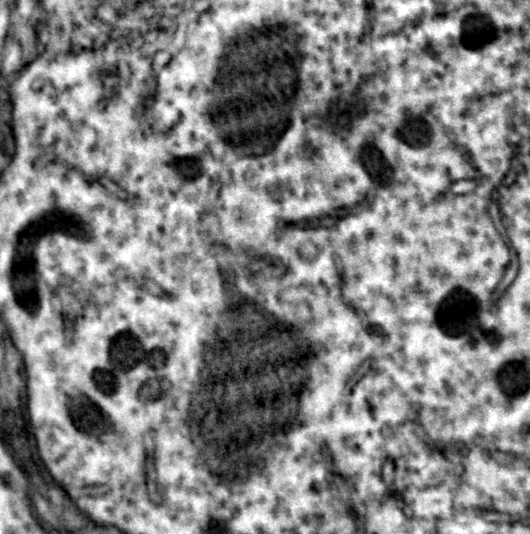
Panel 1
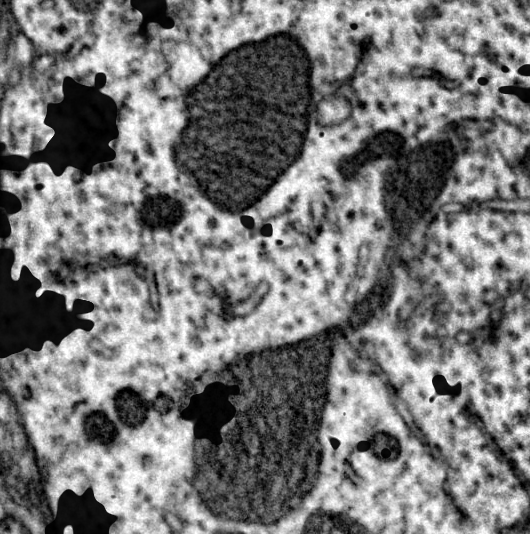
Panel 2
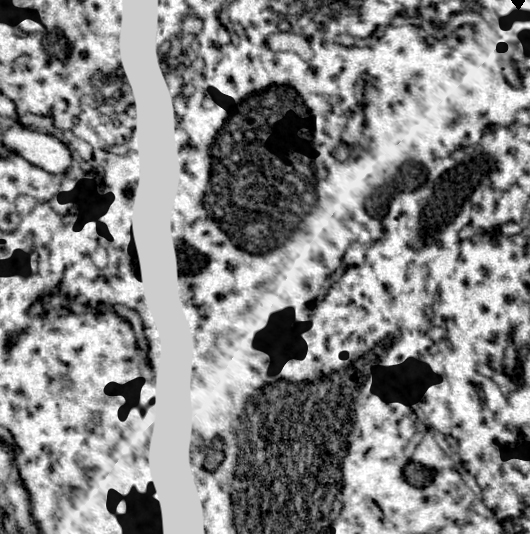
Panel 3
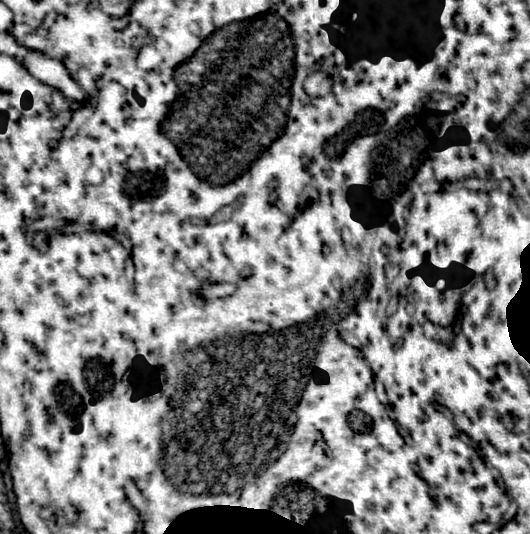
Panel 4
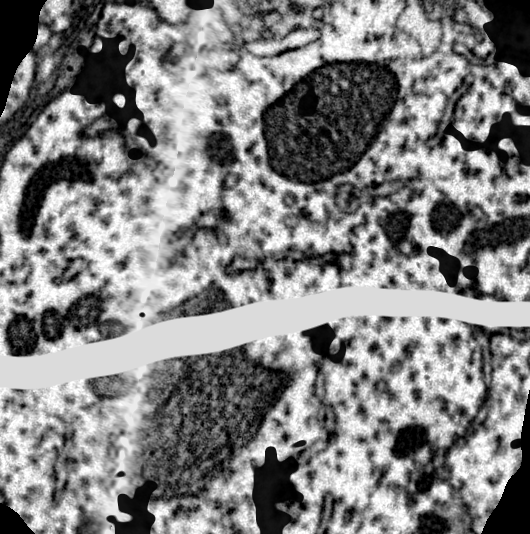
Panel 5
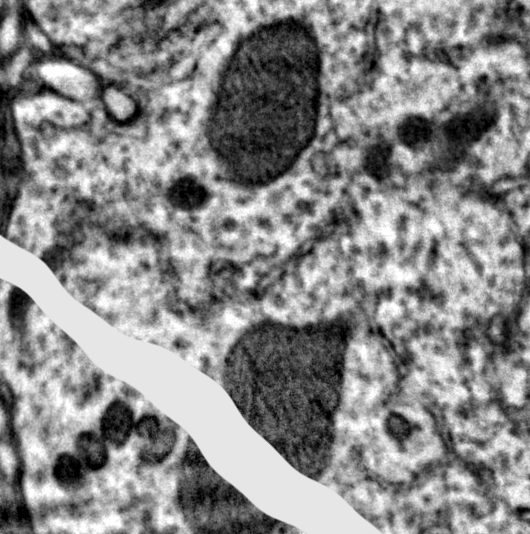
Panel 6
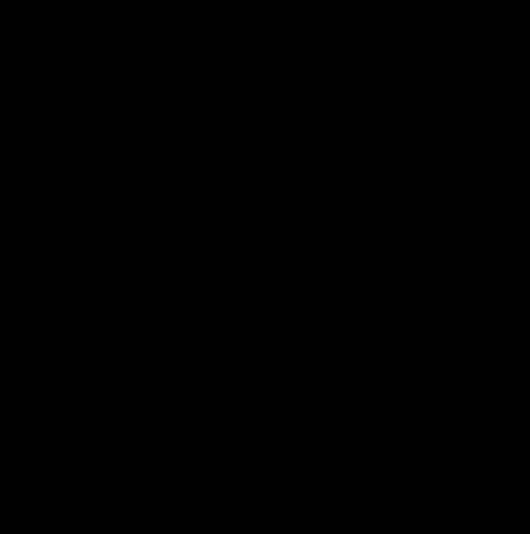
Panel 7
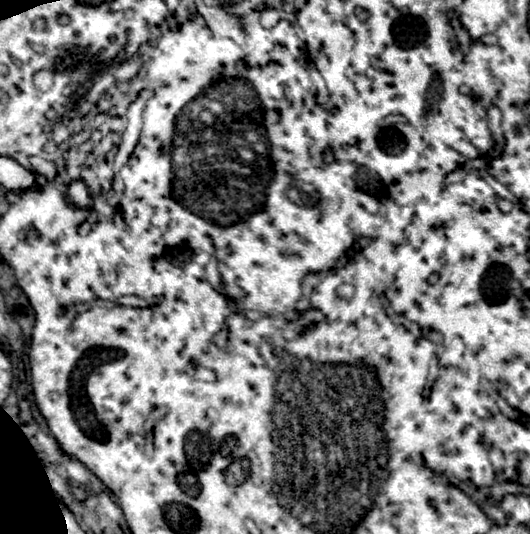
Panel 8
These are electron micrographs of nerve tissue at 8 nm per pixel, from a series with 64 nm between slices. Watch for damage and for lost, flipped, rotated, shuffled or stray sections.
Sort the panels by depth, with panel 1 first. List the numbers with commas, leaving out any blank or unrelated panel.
1, 8, 5, 6, 3, 4, 2

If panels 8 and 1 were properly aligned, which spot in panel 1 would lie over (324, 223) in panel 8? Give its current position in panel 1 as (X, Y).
(312, 182)

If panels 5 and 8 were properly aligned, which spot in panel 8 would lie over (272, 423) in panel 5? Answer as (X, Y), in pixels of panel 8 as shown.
(391, 380)

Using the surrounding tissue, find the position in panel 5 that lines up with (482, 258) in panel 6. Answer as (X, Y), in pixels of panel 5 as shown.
(446, 380)

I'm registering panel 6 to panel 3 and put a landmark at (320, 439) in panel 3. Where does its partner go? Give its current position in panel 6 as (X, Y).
(310, 388)

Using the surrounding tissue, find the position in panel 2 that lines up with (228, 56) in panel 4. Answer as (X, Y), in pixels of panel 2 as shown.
(239, 81)

